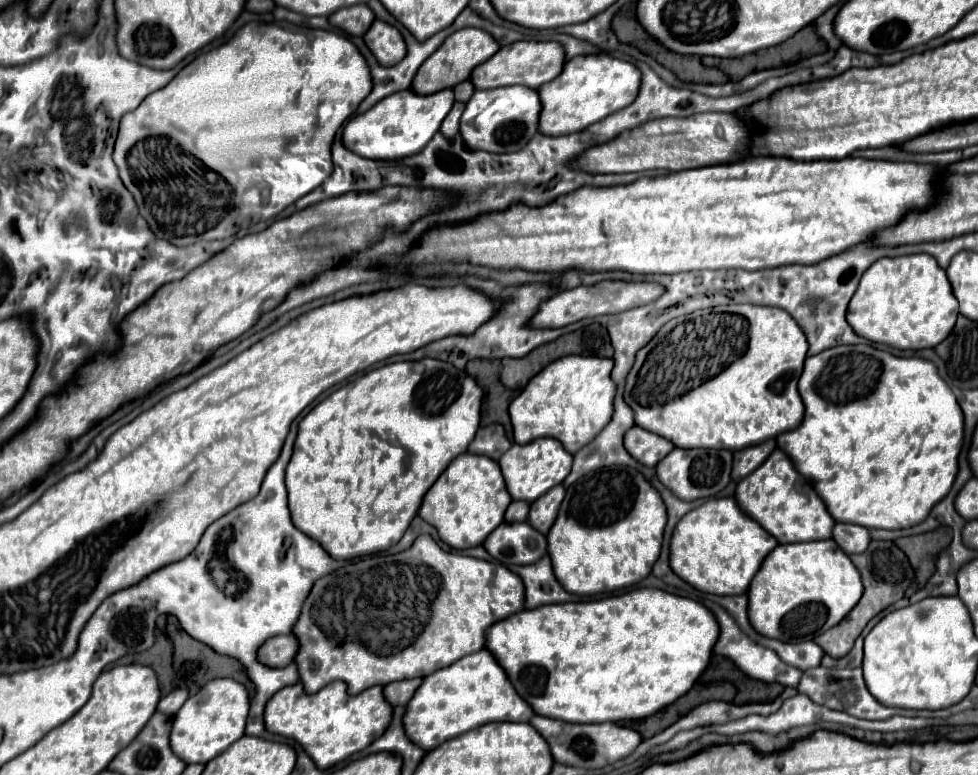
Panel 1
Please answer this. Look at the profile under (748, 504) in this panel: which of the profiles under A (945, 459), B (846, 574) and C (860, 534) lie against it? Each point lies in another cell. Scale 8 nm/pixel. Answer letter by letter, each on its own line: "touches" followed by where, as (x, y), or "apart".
A: touches (807, 481)
B: touches (804, 541)
C: touches (832, 529)

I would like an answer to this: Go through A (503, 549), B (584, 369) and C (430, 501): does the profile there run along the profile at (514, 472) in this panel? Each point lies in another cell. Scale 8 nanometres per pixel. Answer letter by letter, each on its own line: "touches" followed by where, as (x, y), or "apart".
A: apart
B: touches (547, 436)
C: touches (504, 481)

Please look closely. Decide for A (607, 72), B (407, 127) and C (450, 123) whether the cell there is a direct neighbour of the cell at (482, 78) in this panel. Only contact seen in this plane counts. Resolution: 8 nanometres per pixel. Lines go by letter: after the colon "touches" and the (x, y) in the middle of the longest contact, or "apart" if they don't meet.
A: touches (554, 77)
B: apart
C: apart

